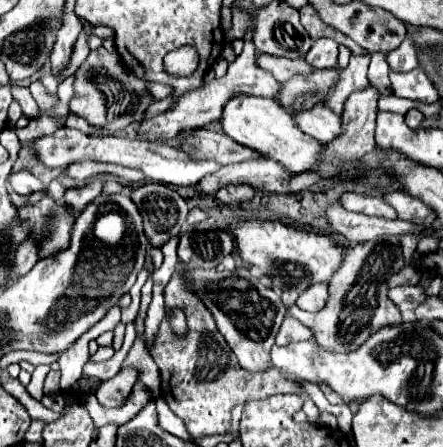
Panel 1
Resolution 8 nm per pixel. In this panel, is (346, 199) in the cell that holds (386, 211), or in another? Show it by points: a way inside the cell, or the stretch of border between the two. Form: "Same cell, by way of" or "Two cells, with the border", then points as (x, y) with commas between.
Same cell, by way of (366, 202)

